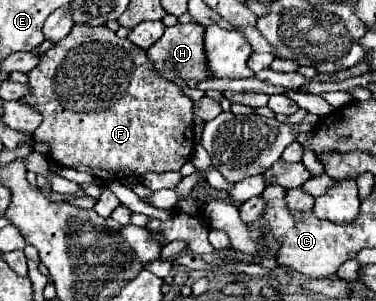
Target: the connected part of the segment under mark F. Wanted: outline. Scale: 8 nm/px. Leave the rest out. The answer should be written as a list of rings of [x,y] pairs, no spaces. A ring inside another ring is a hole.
[[[77,23],[71,33],[61,39],[55,47],[51,47],[39,61],[39,65],[29,71],[29,85],[31,85],[31,95],[23,97],[21,101],[35,107],[37,111],[41,111],[43,115],[43,123],[35,129],[35,139],[39,141],[47,141],[51,145],[49,151],[49,159],[55,161],[57,165],[65,165],[77,171],[87,171],[91,173],[95,179],[99,181],[123,181],[127,177],[143,177],[147,171],[155,171],[155,173],[163,173],[163,171],[179,171],[193,155],[195,151],[195,135],[193,135],[193,101],[189,97],[185,97],[181,93],[181,89],[167,81],[167,79],[159,79],[159,75],[155,75],[155,67],[151,67],[149,59],[147,59],[147,51],[141,47],[135,47],[129,39],[119,39],[113,31],[109,31],[105,25],[103,27],[91,27],[91,25],[83,25]]]

